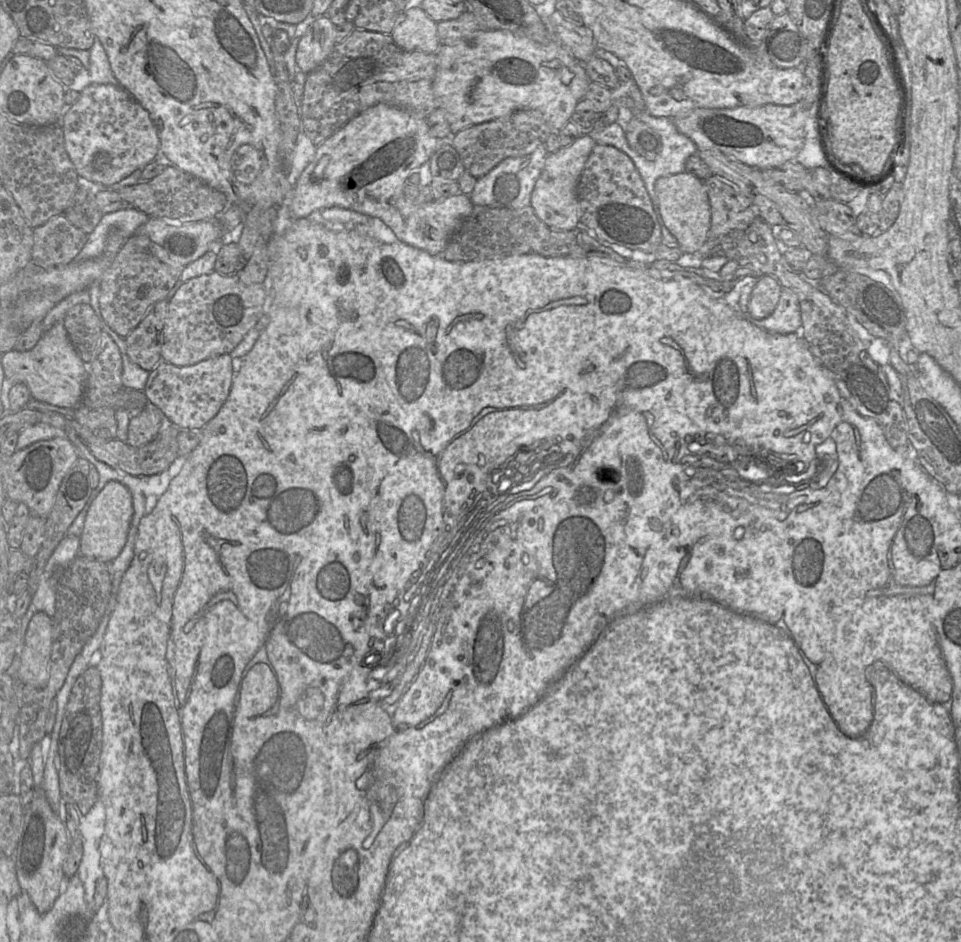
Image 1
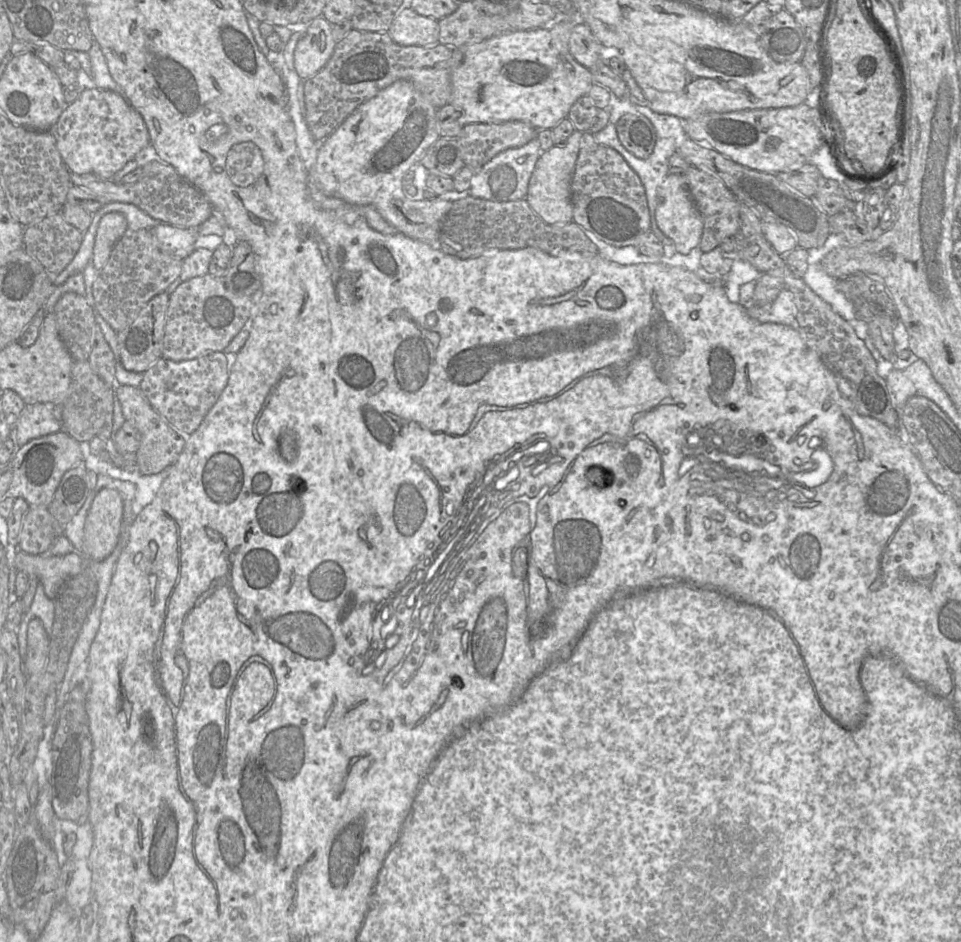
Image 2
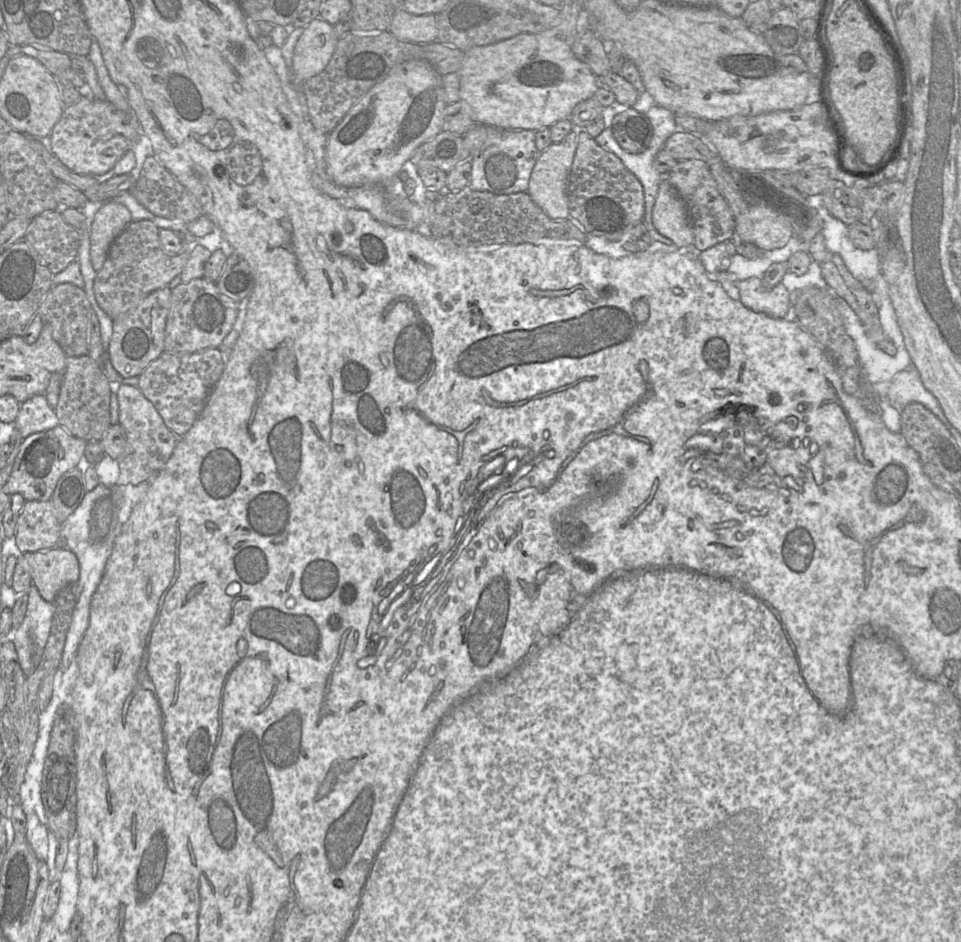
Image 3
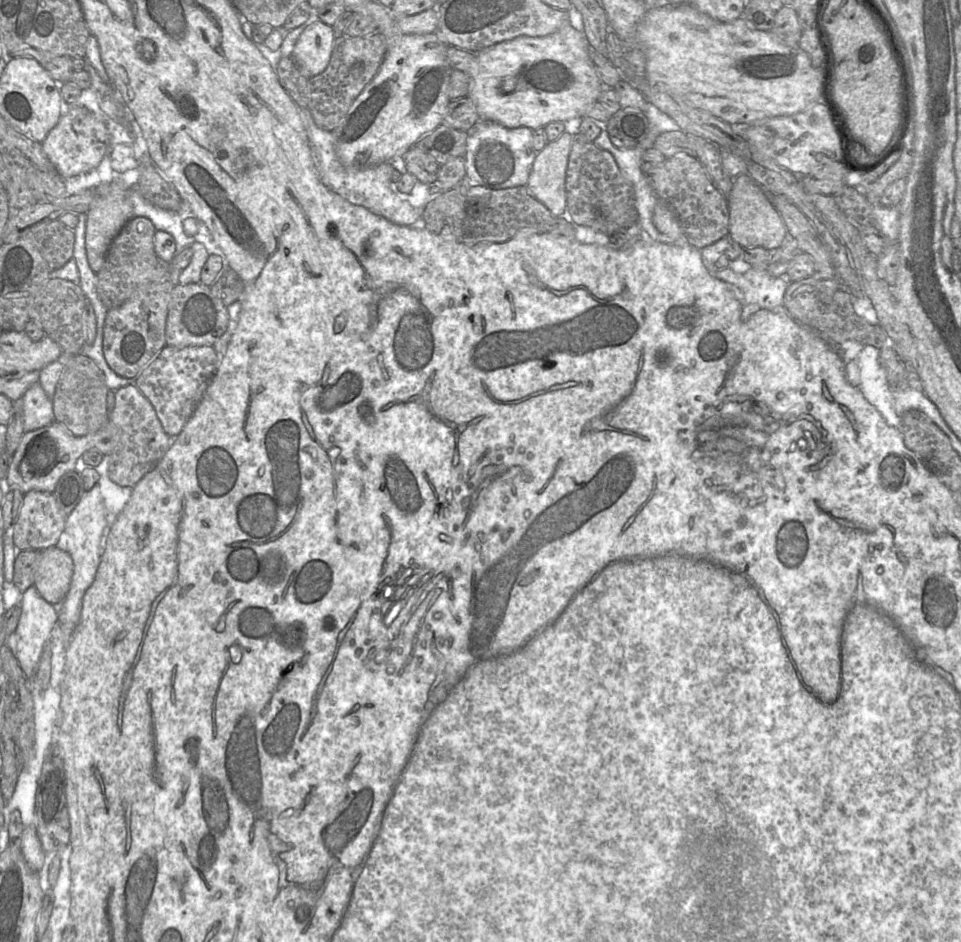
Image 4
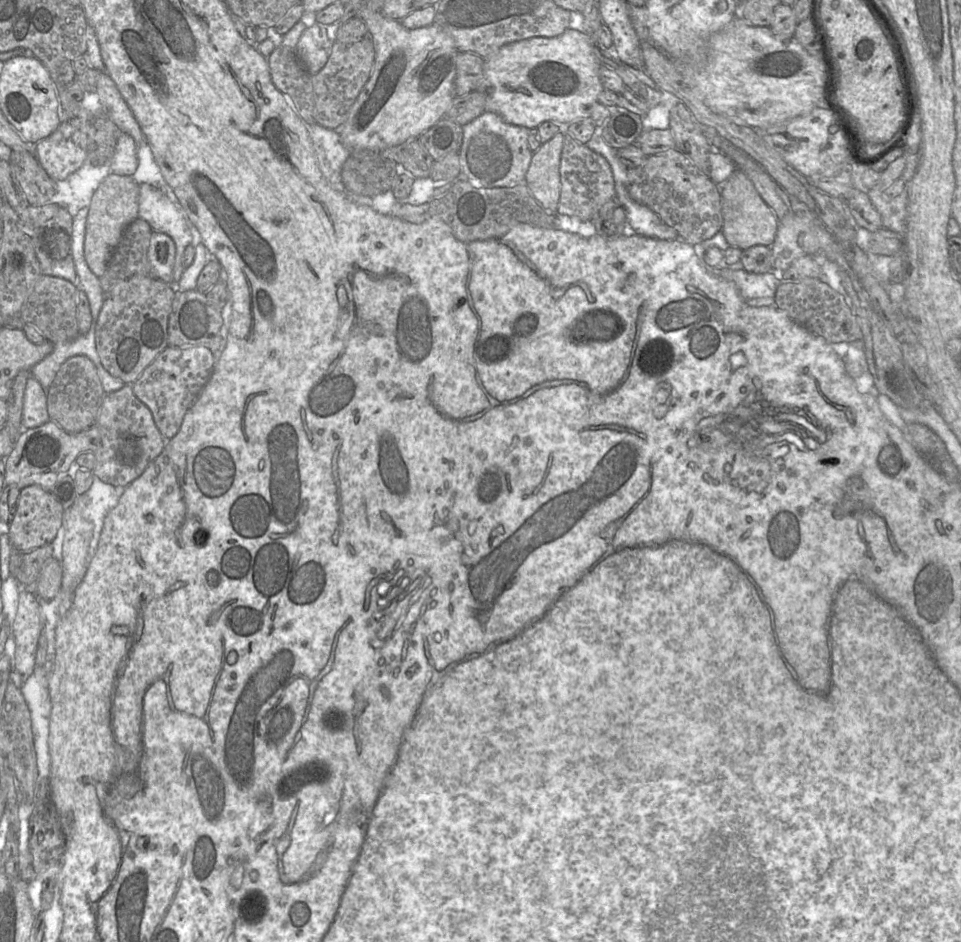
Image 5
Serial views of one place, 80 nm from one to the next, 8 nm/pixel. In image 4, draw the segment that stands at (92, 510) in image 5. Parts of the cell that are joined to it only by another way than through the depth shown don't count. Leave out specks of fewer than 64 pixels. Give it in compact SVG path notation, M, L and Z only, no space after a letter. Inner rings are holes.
M103 455L101 463L94 469L99 474L97 485L100 487L101 496L107 510L107 520L111 527L118 514L129 501L132 488L121 487L110 480L108 476L109 463L110 456Z

